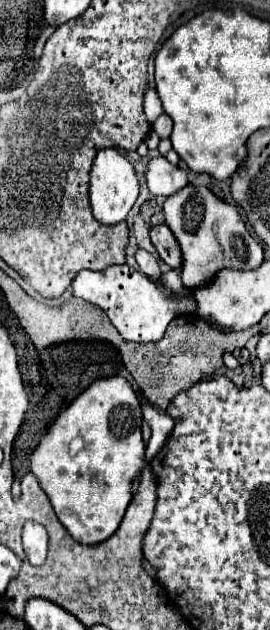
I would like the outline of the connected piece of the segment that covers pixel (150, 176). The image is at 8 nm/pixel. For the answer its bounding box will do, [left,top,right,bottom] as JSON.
[146,156,188,196]

